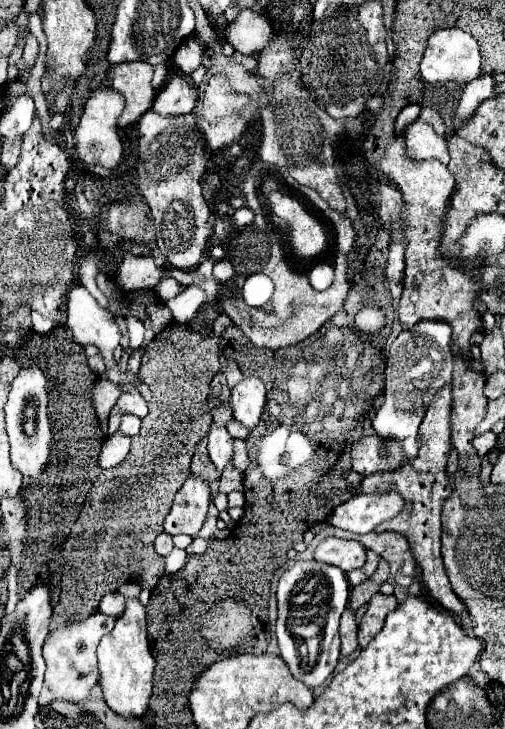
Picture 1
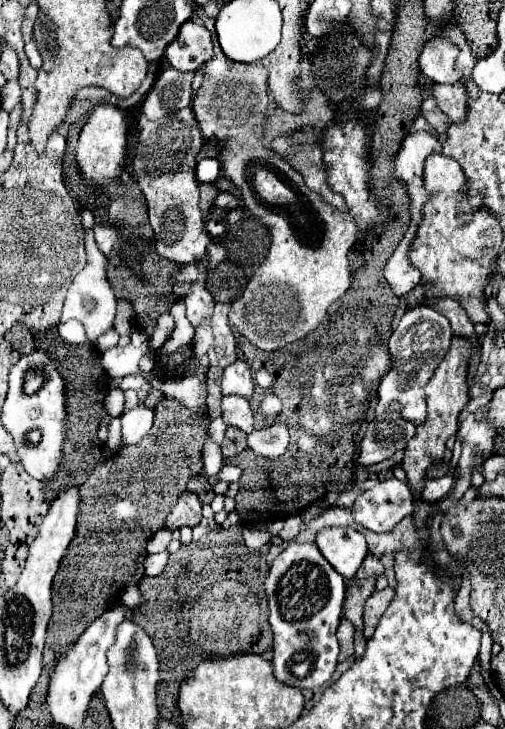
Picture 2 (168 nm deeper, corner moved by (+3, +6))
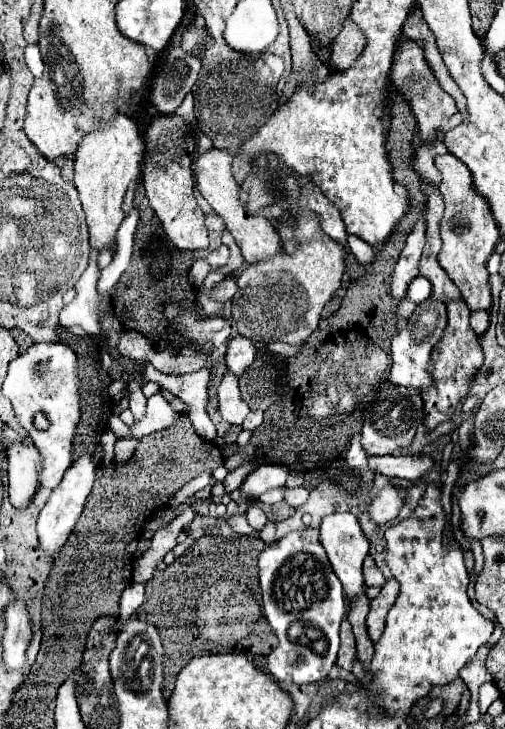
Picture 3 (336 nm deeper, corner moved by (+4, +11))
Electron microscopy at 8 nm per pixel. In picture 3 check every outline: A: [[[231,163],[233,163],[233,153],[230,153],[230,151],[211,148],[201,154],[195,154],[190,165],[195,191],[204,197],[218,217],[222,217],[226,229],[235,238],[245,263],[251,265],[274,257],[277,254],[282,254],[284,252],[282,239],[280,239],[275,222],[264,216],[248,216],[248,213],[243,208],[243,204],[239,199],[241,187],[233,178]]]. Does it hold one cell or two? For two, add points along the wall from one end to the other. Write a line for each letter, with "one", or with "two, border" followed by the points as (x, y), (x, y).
A: one

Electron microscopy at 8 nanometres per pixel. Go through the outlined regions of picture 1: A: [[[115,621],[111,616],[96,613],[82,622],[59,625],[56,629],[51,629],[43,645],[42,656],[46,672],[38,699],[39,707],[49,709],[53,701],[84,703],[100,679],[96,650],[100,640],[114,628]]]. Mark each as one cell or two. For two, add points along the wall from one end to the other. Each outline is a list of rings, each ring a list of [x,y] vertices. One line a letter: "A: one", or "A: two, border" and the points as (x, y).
A: one

